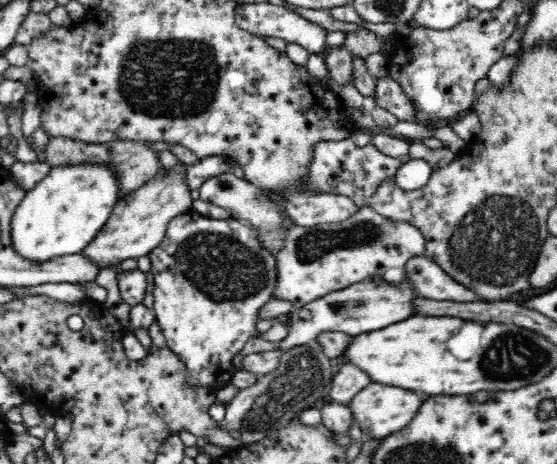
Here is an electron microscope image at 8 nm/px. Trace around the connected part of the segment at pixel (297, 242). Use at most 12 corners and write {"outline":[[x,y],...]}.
{"outline":[[370,204],[293,225],[274,296],[296,309],[426,256]]}

